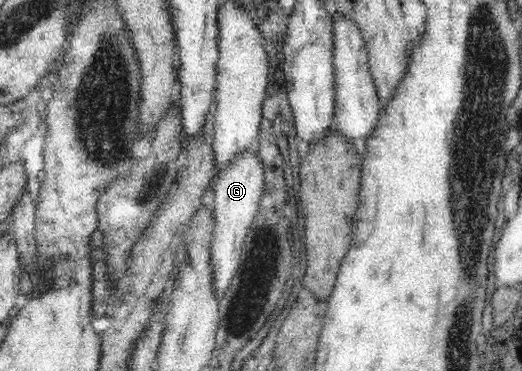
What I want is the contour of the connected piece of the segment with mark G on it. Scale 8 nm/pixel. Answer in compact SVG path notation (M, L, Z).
M254 148L239 151L229 159L229 163L219 170L219 176L213 186L212 210L213 225L211 228L211 255L209 265L212 273L213 291L217 299L225 295L229 283L239 267L243 241L253 223L259 201L264 190L264 164Z

